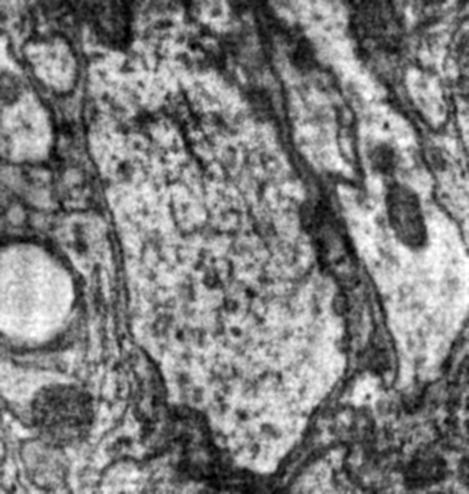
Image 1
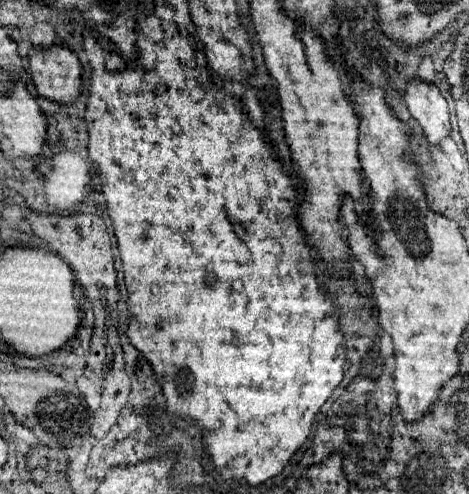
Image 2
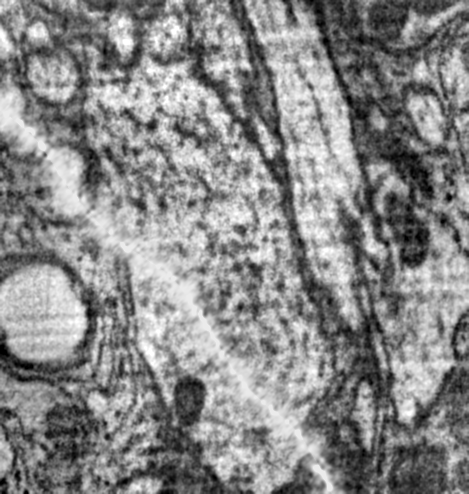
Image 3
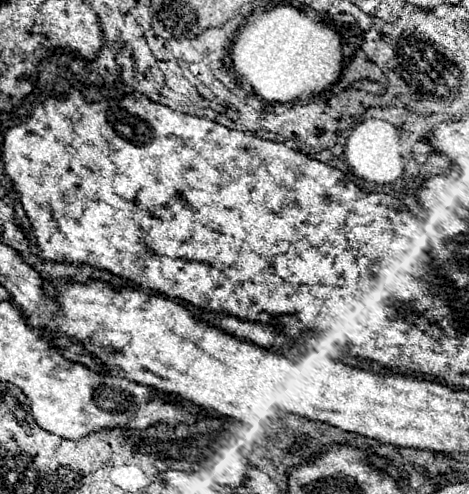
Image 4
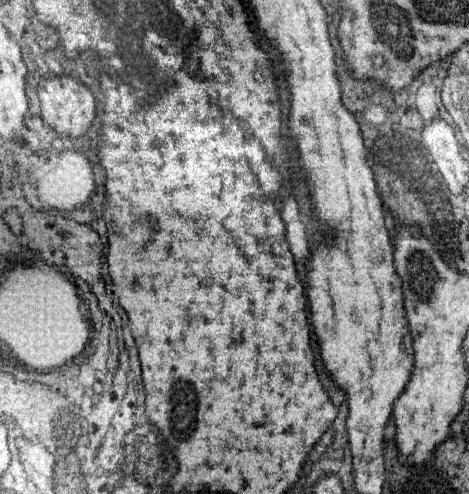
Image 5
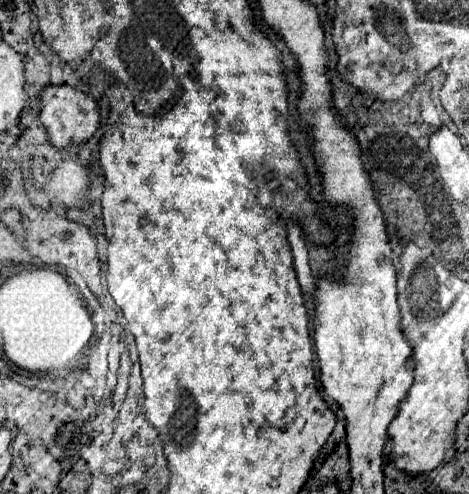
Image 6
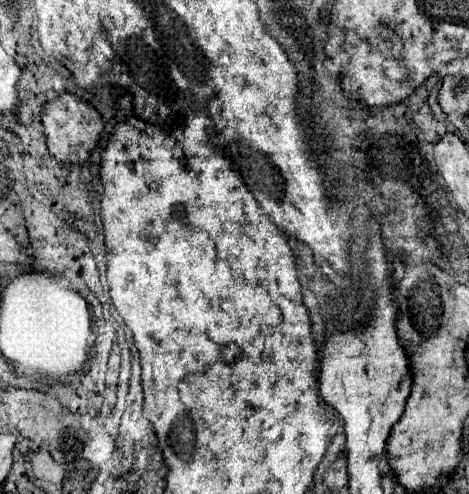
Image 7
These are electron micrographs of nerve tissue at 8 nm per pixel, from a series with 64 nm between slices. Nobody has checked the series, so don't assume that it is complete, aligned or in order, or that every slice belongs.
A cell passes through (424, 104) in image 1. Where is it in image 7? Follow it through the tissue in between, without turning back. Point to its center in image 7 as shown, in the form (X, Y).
(468, 181)

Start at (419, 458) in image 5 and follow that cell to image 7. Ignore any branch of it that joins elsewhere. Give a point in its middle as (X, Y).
(437, 315)

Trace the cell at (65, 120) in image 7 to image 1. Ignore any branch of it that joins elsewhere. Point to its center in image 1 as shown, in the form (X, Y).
(53, 60)

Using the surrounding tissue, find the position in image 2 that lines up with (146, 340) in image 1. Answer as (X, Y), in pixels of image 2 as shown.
(146, 340)

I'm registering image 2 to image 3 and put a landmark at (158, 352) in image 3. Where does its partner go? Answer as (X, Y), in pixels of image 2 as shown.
(152, 344)

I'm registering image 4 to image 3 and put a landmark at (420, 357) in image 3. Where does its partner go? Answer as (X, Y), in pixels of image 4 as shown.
(22, 348)

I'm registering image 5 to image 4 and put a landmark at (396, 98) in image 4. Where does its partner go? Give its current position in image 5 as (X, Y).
(10, 194)

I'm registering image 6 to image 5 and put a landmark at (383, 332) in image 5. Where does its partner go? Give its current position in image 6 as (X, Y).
(383, 332)

